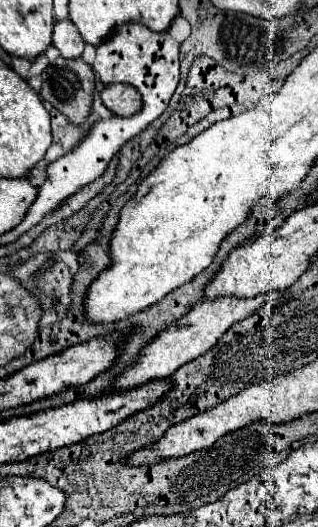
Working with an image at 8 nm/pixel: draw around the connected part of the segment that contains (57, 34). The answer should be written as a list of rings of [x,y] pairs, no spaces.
[[[56,20],[52,44],[60,50],[64,58],[78,58],[84,50],[84,40],[80,38],[80,32],[76,32],[76,26],[66,20]]]

